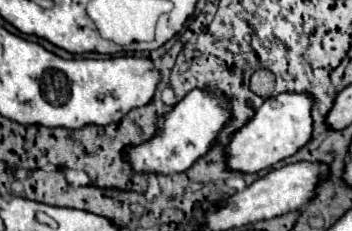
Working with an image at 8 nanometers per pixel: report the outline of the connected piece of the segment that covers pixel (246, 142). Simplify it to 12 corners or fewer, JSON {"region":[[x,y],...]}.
{"region":[[310,96],[266,98],[232,134],[226,170],[260,172],[312,134]]}

